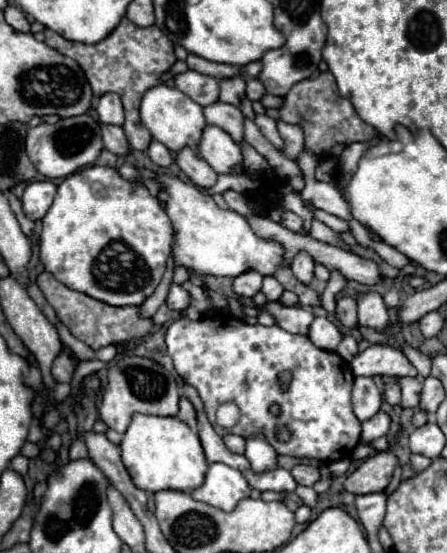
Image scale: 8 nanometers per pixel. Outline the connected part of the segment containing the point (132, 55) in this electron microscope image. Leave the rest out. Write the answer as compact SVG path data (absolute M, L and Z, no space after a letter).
M123 17L123 21L115 27L115 31L107 39L103 39L95 45L67 41L51 29L43 29L43 33L45 33L45 43L49 47L75 59L81 65L81 69L85 71L85 77L97 97L105 95L105 93L117 93L121 97L123 107L125 107L123 129L125 129L129 147L137 149L137 151L145 151L151 143L151 133L149 133L149 129L145 129L141 125L139 105L141 105L141 97L145 95L145 91L161 85L163 83L161 75L165 71L169 71L173 67L173 63L177 61L175 51L173 51L173 43L169 41L169 37L165 33L161 33L155 25L143 29L143 27L129 23L127 17Z

